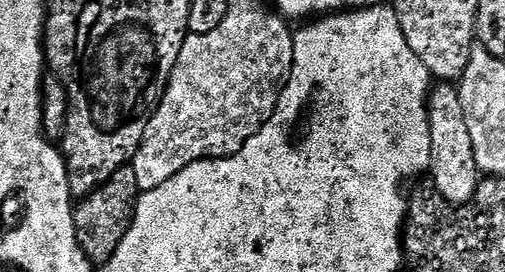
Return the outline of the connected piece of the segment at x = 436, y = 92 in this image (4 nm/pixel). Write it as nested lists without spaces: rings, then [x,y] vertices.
[[[447,83],[434,86],[428,96],[428,113],[433,117],[447,119],[447,131],[445,135],[441,135],[441,143],[434,145],[434,159],[437,159],[437,167],[431,170],[431,181],[435,183],[438,193],[445,199],[444,202],[454,207],[466,206],[474,199],[479,188],[481,172],[476,163],[476,154],[473,153],[468,126],[464,123],[464,111],[459,106],[458,90]]]

